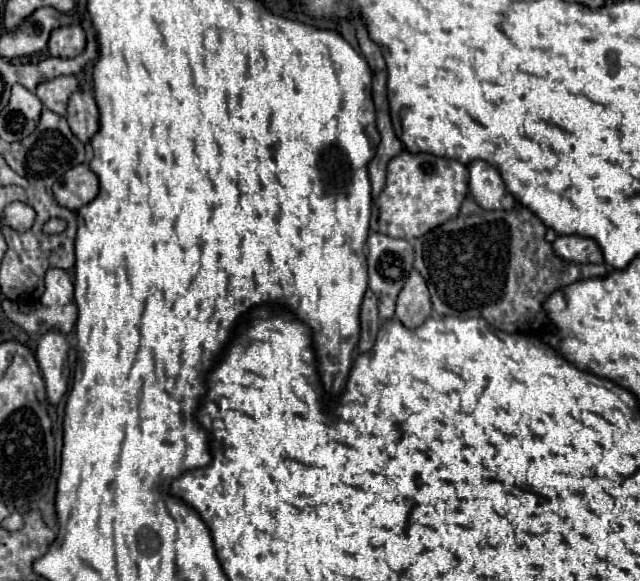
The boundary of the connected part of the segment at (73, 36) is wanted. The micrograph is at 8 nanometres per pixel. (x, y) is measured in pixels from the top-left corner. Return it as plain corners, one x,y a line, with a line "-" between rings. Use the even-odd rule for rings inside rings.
81,25
57,27
51,31
51,39
49,39
51,57
71,59
81,55
83,49
85,49
85,31
81,29

